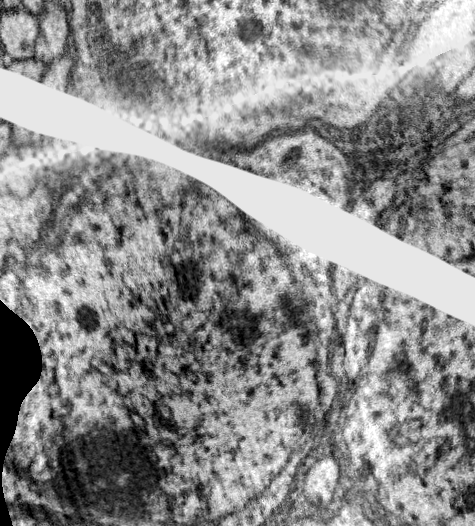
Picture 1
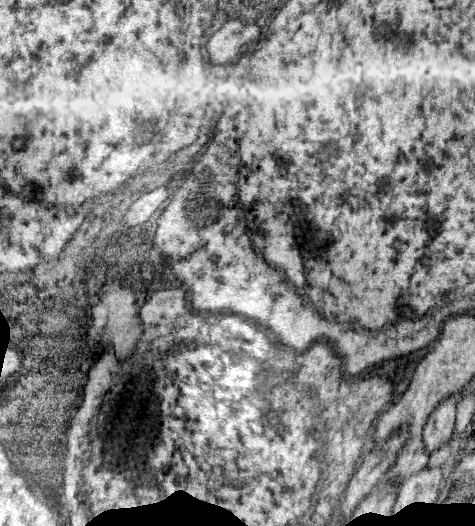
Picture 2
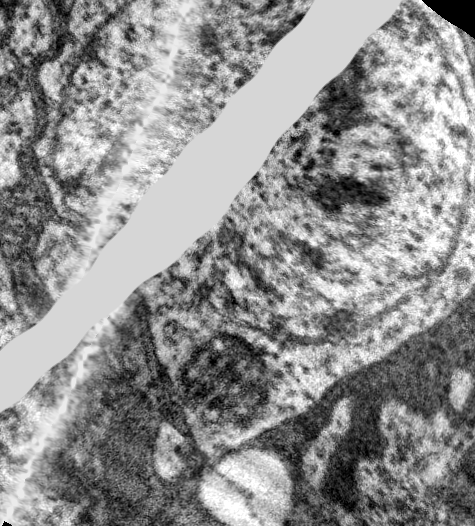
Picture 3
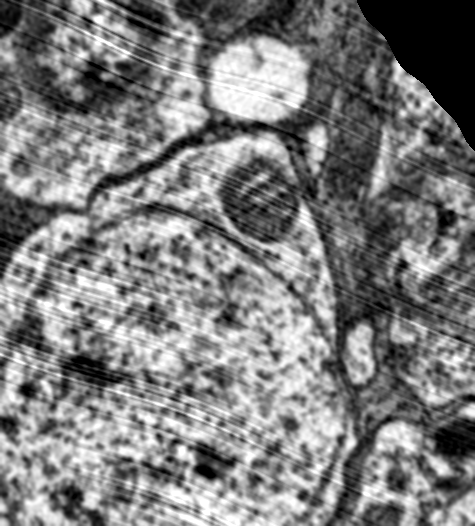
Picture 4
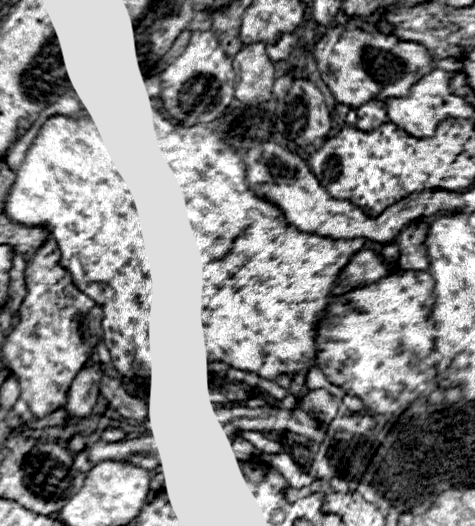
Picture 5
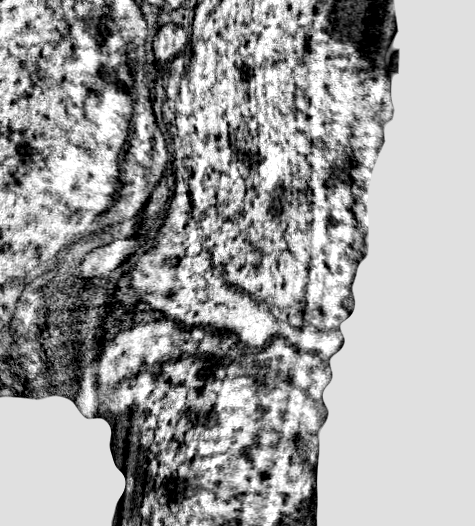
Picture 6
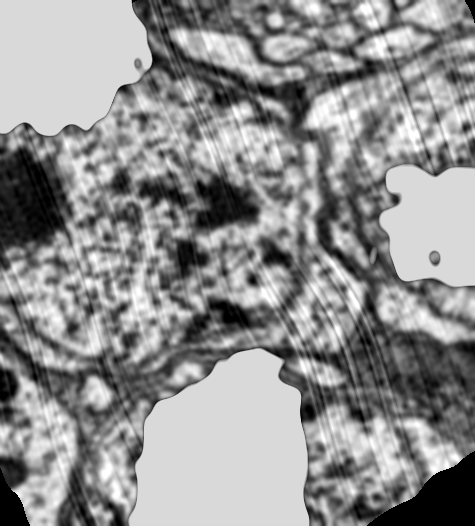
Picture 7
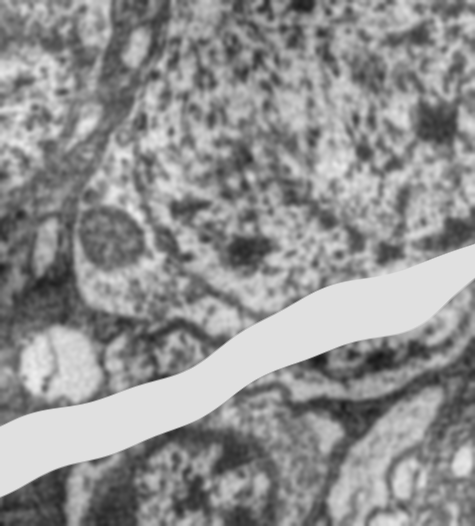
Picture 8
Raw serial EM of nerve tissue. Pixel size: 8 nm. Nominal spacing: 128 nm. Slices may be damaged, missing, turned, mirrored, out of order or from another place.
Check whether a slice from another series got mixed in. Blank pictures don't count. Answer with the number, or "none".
5

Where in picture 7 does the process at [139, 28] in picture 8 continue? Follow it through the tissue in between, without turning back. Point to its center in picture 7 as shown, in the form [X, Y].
[94, 393]

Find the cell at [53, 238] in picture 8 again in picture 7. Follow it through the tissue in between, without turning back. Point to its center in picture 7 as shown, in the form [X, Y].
[315, 369]

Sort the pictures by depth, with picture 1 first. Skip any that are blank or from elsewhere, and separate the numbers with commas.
1, 7, 6, 2, 8, 4, 3

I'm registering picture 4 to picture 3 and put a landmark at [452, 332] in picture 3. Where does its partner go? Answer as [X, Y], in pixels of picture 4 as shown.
[32, 208]

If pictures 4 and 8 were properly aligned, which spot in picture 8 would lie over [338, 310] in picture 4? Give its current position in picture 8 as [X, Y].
[111, 123]

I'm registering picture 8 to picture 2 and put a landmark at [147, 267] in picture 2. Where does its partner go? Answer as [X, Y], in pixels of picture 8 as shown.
[86, 306]

